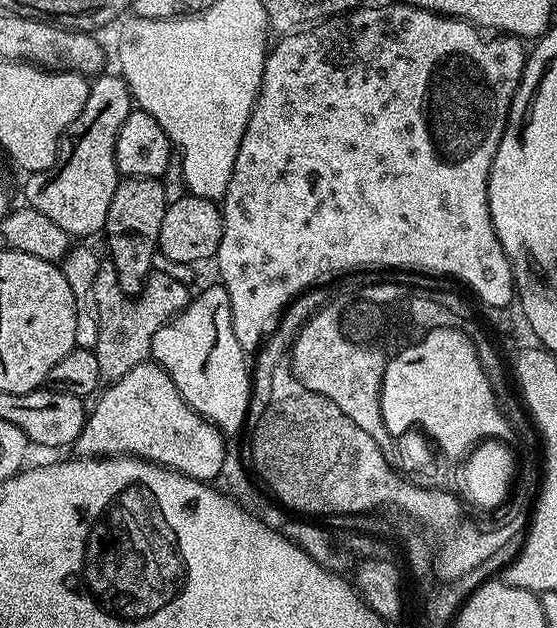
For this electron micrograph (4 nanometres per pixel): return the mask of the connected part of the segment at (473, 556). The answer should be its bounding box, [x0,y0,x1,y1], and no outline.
[249,286,516,576]

